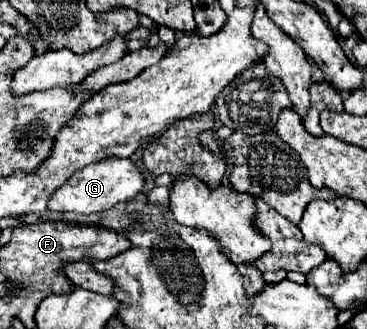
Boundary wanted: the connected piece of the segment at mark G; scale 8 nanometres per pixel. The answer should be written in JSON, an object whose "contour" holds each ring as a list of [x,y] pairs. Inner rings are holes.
{"contour":[[[108,158],[108,162],[94,162],[78,170],[60,190],[56,190],[48,202],[48,210],[54,212],[78,212],[94,214],[112,208],[118,202],[132,200],[144,186],[144,172],[130,158]]]}

